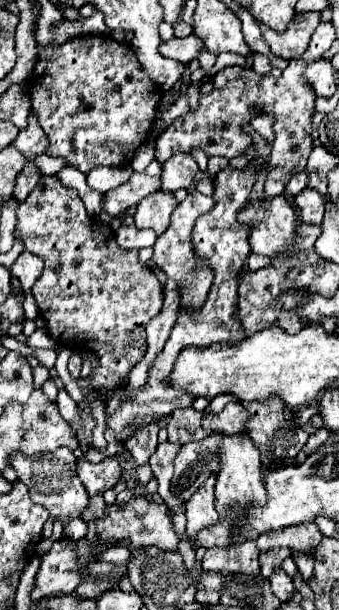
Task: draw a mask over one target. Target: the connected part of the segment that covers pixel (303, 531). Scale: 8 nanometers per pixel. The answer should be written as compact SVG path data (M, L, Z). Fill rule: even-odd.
M314 521L310 523L298 523L292 527L284 527L278 531L268 531L258 537L260 551L268 551L274 547L290 547L292 551L304 551L314 549L322 539L322 533L318 531L318 525Z

